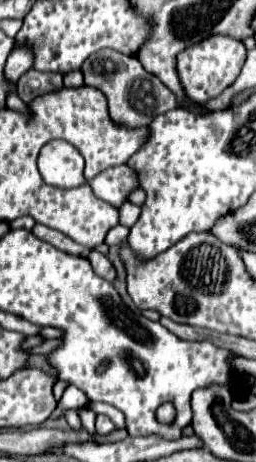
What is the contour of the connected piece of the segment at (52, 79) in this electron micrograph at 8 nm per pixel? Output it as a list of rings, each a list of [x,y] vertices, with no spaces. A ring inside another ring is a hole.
[[[27,70],[19,80],[17,80],[17,94],[23,102],[31,102],[31,98],[59,90],[63,86],[63,74],[61,72],[37,72],[37,70]]]

